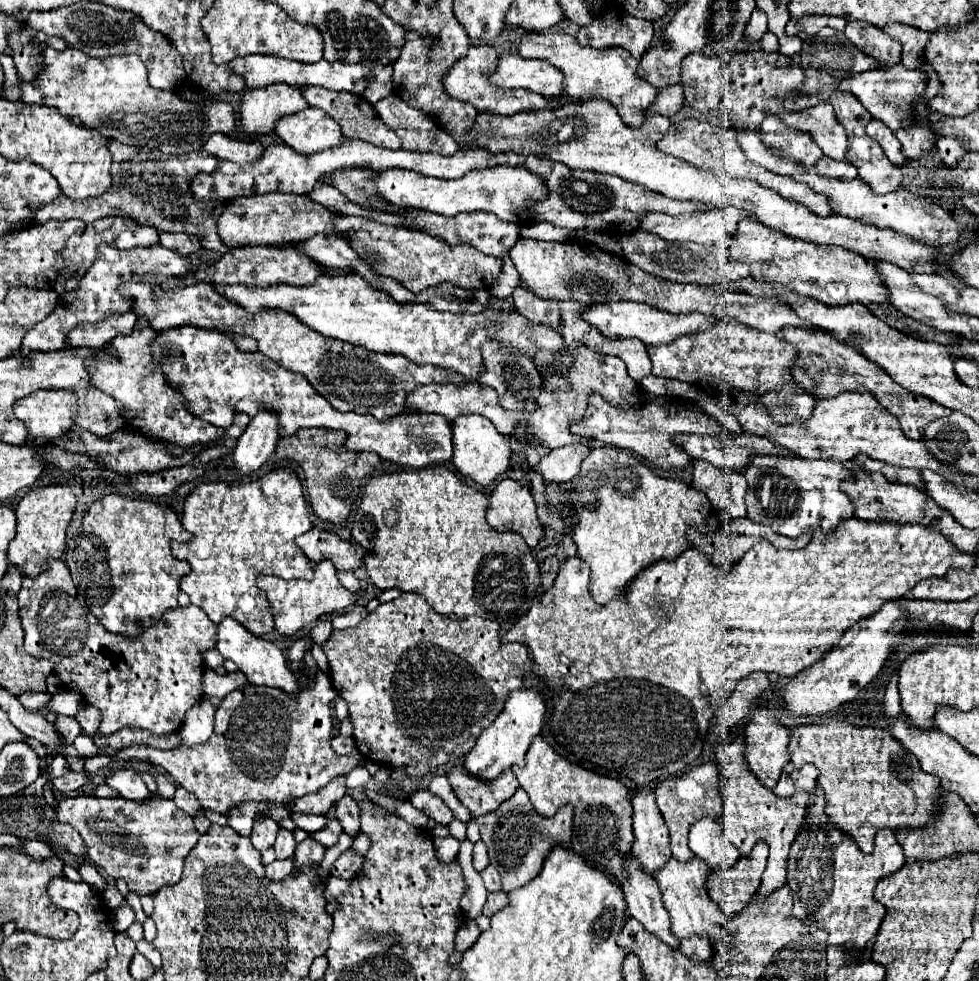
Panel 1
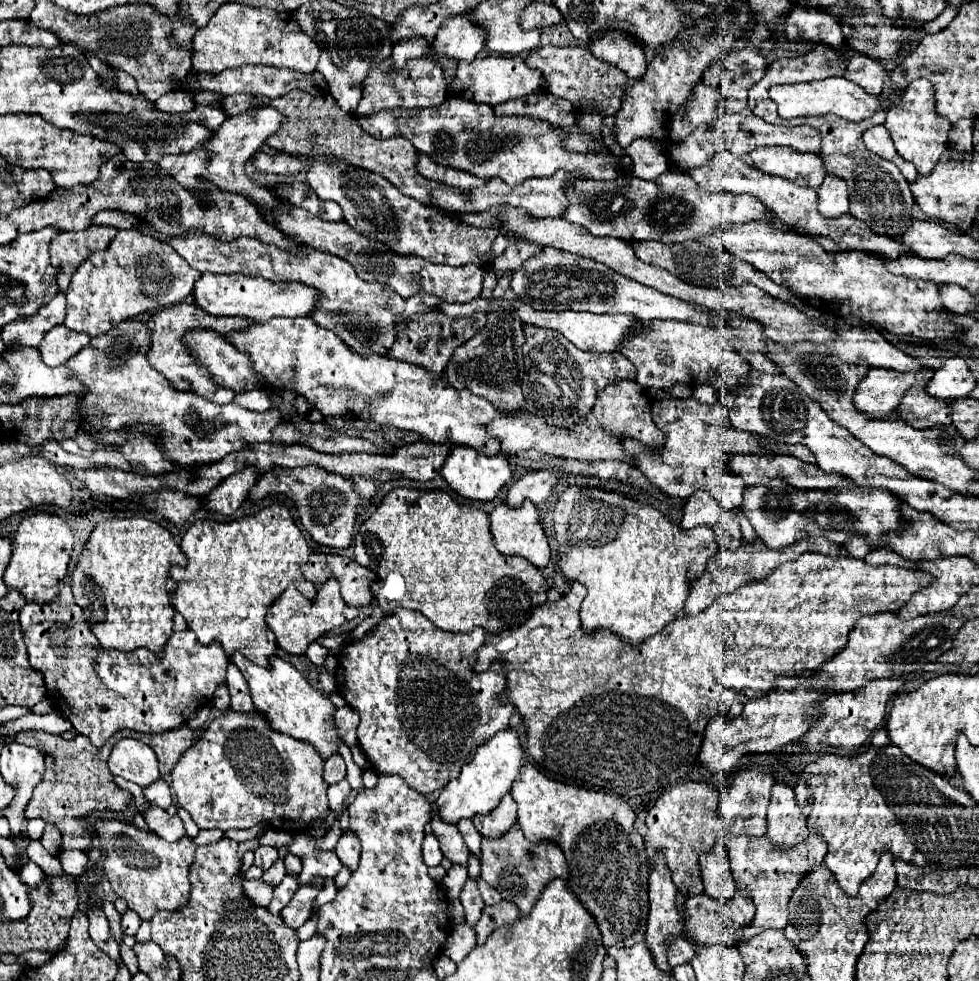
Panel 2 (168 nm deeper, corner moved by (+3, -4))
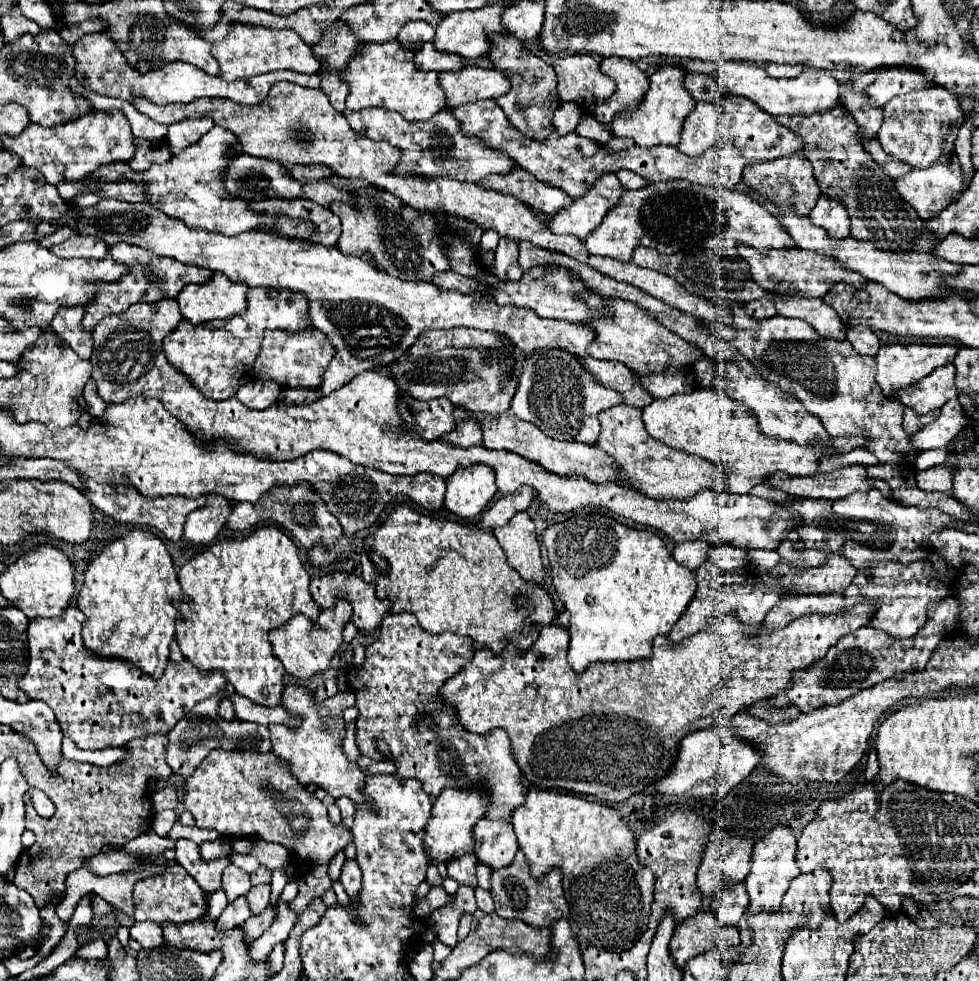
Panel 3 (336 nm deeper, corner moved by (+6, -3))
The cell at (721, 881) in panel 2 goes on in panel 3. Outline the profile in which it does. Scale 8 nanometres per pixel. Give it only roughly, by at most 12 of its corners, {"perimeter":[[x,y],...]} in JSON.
{"perimeter":[[744,883],[714,899],[718,927],[736,927],[746,909]]}

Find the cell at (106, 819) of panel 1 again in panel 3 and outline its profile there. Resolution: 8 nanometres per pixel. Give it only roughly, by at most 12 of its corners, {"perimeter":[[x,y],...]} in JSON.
{"perimeter":[[186,873],[134,885],[136,921],[192,923],[208,895]]}

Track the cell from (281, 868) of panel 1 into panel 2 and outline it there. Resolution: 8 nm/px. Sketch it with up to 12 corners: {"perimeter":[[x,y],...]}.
{"perimeter":[[261,878],[245,880],[245,894],[265,906],[273,898],[273,886]]}

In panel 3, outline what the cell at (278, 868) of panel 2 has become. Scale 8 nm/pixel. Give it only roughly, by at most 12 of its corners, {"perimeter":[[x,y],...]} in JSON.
{"perimeter":[[256,885],[248,891],[252,915],[260,915],[270,903],[270,887]]}

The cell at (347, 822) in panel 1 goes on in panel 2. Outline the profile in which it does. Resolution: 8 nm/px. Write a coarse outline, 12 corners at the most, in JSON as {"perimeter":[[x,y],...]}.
{"perimeter":[[345,830],[335,846],[339,860],[357,868],[361,842]]}

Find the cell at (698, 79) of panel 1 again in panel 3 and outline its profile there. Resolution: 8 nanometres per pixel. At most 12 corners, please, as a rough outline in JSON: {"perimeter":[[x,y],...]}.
{"perimeter":[[698,103],[684,121],[678,151],[698,157],[718,137],[720,107]]}

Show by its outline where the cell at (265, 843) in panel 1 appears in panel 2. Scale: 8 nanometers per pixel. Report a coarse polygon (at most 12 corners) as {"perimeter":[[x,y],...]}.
{"perimeter":[[259,846],[255,864],[267,870],[277,858],[277,848]]}

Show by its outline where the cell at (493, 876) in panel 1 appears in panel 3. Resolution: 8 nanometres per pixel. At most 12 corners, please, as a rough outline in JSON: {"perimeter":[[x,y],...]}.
{"perimeter":[[478,887],[476,905],[484,913],[494,913],[494,901],[488,891]]}

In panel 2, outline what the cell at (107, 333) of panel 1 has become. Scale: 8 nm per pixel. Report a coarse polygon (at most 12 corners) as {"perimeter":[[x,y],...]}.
{"perimeter":[[55,326],[39,352],[47,366],[65,364],[89,346],[85,332]]}

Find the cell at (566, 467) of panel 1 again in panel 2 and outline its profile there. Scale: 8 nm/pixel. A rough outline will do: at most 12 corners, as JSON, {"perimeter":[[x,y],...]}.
{"perimeter":[[555,468],[531,470],[507,492],[507,504],[545,502],[559,482]]}

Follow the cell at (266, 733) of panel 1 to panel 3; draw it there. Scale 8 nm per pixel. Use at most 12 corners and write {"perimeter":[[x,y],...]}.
{"perimeter":[[214,749],[184,781],[196,825],[290,851],[354,841],[272,753]]}

